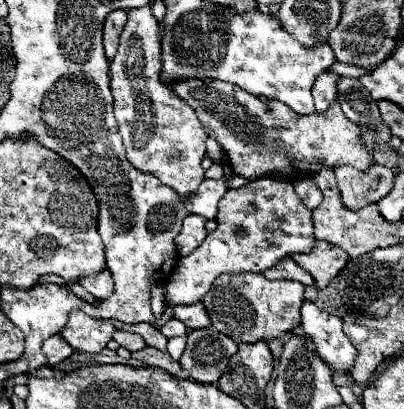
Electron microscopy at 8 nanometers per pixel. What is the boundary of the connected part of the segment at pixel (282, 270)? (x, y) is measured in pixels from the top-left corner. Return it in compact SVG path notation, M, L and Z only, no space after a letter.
M292 258L280 260L274 268L270 268L268 272L264 272L264 276L266 276L268 280L280 280L280 278L286 278L286 280L302 282L304 286L314 286L312 276L310 276L304 268L300 268Z

